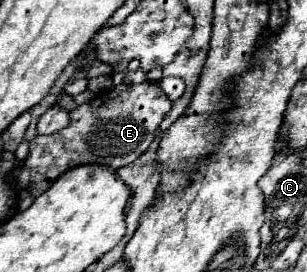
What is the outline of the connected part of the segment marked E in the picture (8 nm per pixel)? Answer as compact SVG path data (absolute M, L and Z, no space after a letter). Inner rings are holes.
M150 80L138 86L118 84L112 90L98 94L92 102L80 104L74 112L70 112L70 124L62 132L34 138L30 144L32 152L20 168L20 176L16 176L18 190L24 190L36 200L58 176L70 168L82 164L102 164L106 168L118 170L128 166L148 150L170 106L172 104L160 84Z

